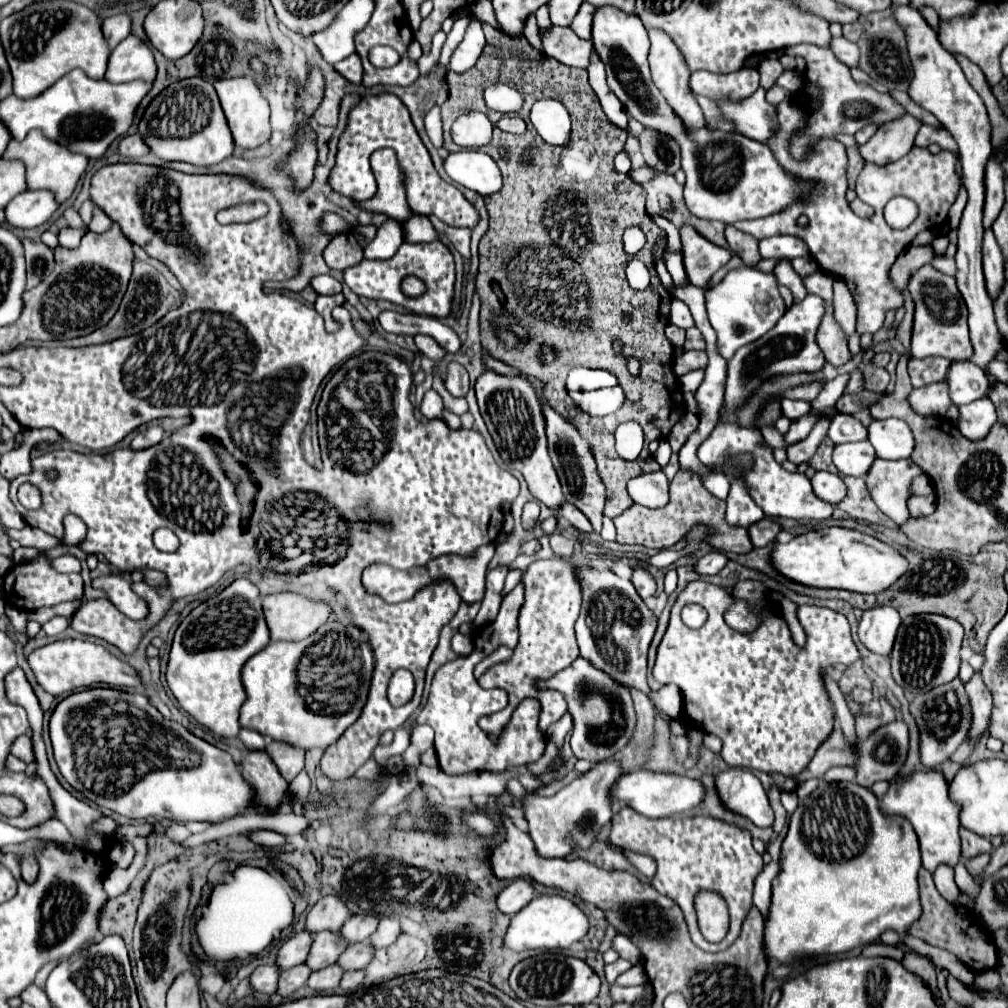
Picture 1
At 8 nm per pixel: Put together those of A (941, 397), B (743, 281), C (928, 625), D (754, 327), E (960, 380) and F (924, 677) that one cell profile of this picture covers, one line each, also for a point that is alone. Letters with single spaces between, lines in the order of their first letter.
A
B D
C F
E

